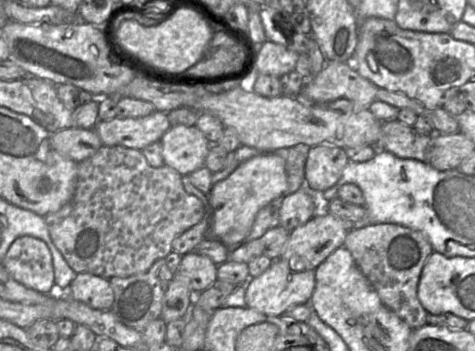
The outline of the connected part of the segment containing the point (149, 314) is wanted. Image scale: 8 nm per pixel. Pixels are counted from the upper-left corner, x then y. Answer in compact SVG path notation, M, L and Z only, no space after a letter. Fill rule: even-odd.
M158 259L148 271L130 277L112 277L108 281L114 292L110 310L126 326L143 332L147 325L161 317L163 299L175 273L167 267L165 259Z

